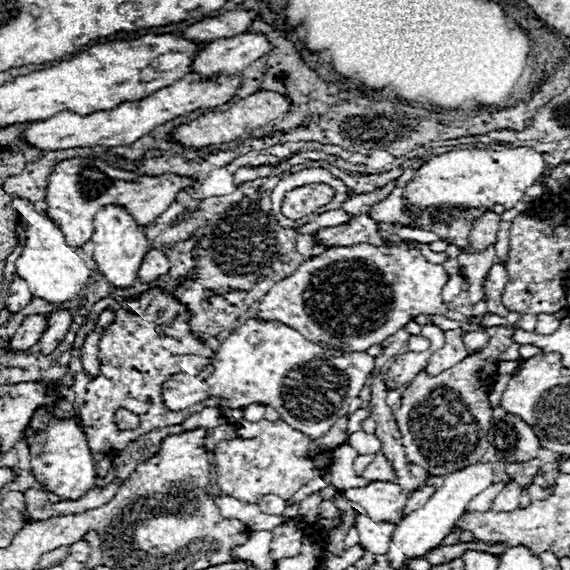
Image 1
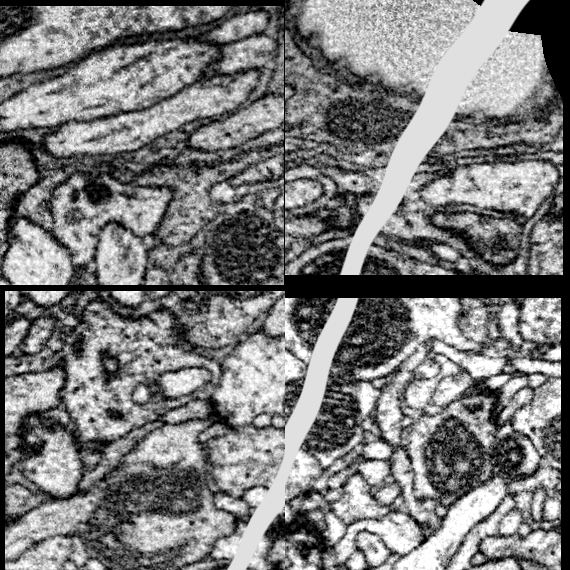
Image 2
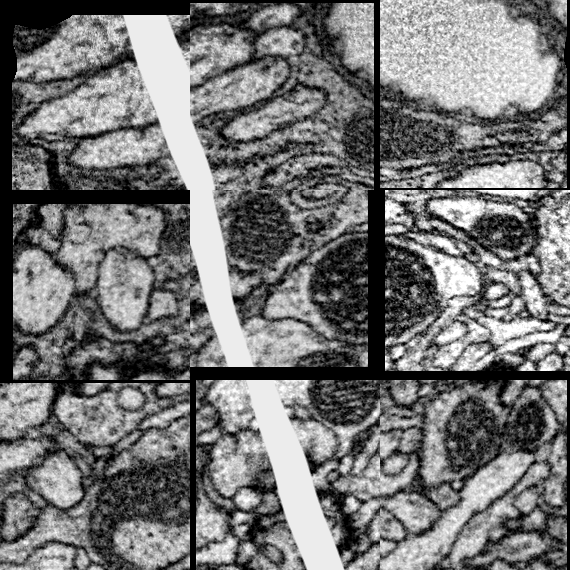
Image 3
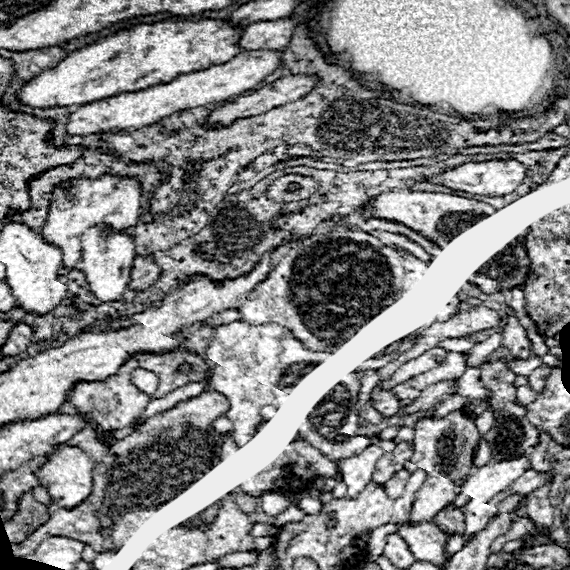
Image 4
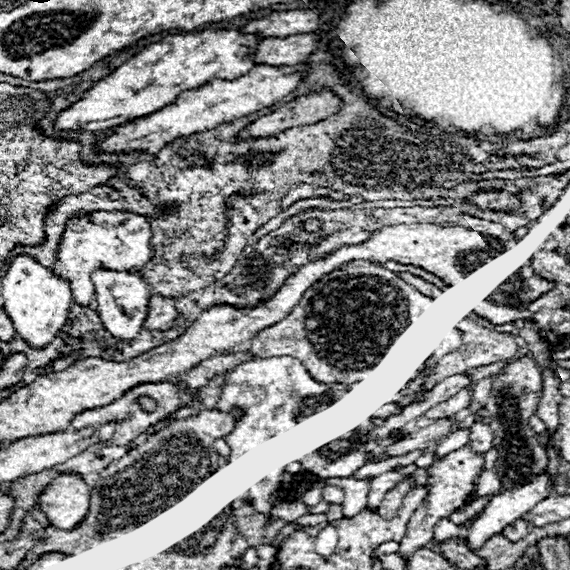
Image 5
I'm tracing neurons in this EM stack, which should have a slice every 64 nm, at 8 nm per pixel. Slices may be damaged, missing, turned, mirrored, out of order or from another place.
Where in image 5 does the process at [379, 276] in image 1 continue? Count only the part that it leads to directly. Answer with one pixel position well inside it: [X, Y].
[362, 320]

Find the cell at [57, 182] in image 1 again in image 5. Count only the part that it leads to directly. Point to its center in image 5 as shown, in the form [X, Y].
[109, 239]

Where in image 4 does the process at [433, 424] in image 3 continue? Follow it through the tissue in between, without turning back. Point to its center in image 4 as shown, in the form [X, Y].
[443, 449]

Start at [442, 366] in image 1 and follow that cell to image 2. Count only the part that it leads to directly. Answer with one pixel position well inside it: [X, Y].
[449, 390]

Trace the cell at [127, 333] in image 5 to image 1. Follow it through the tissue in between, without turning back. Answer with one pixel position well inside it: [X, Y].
[119, 247]

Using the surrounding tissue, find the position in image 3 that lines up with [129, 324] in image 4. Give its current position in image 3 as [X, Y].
[131, 354]

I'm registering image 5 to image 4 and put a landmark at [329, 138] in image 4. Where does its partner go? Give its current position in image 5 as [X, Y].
[344, 170]

